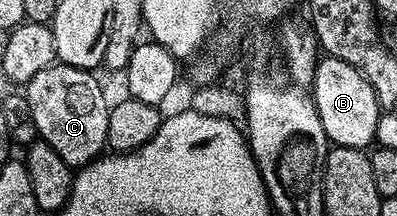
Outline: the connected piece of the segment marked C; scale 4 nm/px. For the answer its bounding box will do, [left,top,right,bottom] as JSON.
[23,61,111,169]

